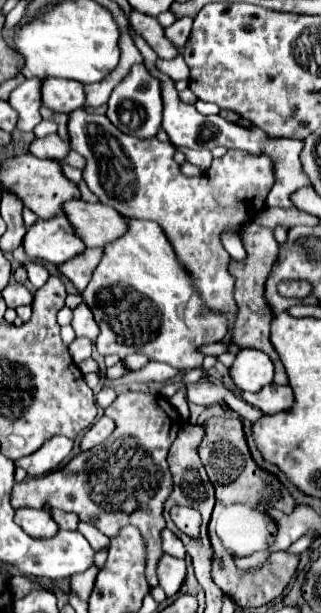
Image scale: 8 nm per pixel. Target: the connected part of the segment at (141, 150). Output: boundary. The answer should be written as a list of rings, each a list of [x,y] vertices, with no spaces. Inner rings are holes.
[[[84,108],[70,112],[68,118],[68,134],[70,134],[70,146],[78,154],[86,158],[84,168],[84,180],[88,188],[100,198],[102,204],[112,206],[126,218],[136,220],[152,220],[160,224],[160,228],[166,232],[168,240],[172,242],[178,260],[188,266],[188,272],[192,272],[196,280],[196,288],[200,288],[200,294],[204,300],[208,300],[210,308],[218,308],[218,312],[224,312],[228,316],[228,322],[234,324],[236,320],[236,300],[234,300],[234,276],[228,270],[230,254],[222,246],[222,232],[234,230],[240,238],[246,224],[256,214],[254,198],[258,196],[258,210],[266,208],[266,196],[272,188],[272,160],[266,156],[248,156],[246,152],[228,150],[222,158],[214,158],[212,166],[198,178],[188,178],[180,172],[180,166],[174,162],[174,146],[170,142],[160,142],[158,138],[136,138],[122,134],[106,116],[100,114],[88,114]]]

